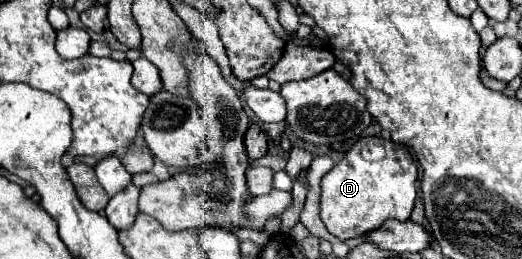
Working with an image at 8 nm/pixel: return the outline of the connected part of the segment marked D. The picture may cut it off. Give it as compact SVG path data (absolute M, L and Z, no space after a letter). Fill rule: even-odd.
M381 136L365 137L353 144L353 148L335 164L321 180L321 220L325 228L339 240L355 238L365 232L377 230L385 220L409 220L415 196L417 196L417 166L405 146L393 144L390 138Z

